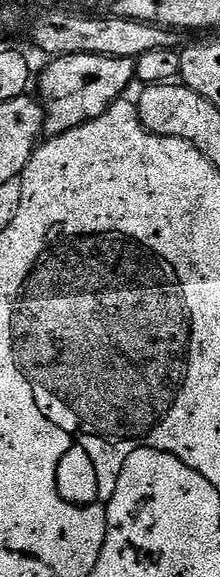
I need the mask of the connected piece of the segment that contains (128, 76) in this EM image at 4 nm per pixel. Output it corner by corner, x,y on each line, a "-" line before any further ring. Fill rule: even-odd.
66,55
65,57
57,57
55,59
49,60
47,62
48,70
45,71
44,74
39,74
38,77
38,85
40,81
40,93
39,96
41,98
48,97
48,101
43,104
44,106
44,132
45,134
51,135
52,137
60,137
66,131
70,131
74,127
78,127
79,125
85,125
87,121
93,121
94,119
98,119
98,115
102,115
109,109
115,101
121,100
125,96
124,93
128,89
128,84
133,84
136,81
136,62
133,58
130,57
107,57
106,55

